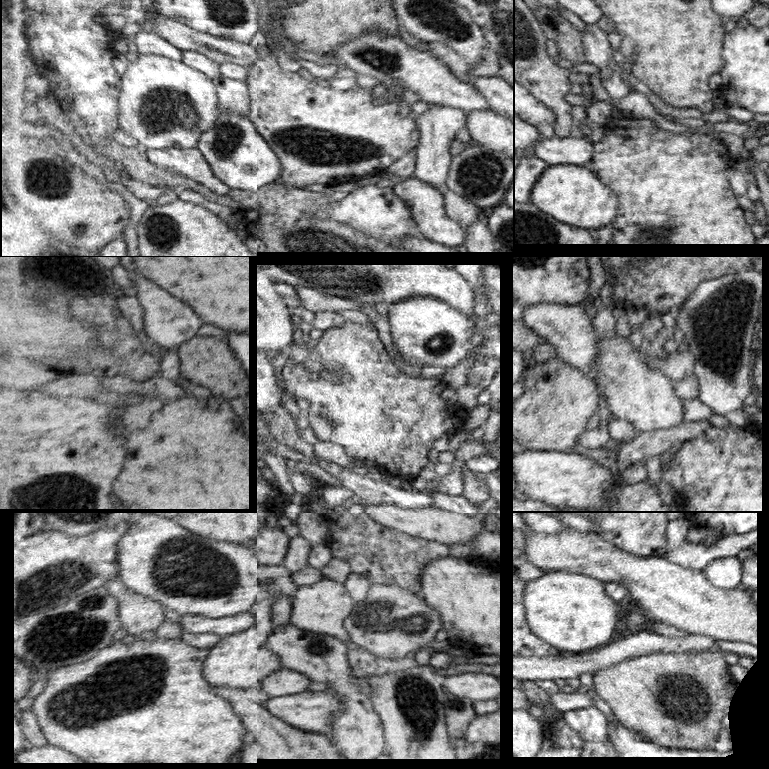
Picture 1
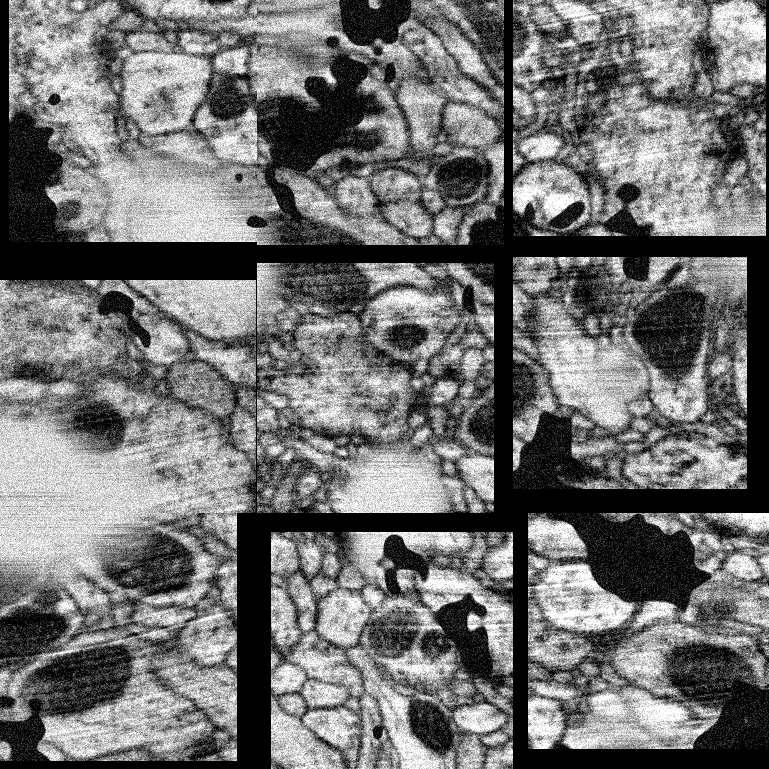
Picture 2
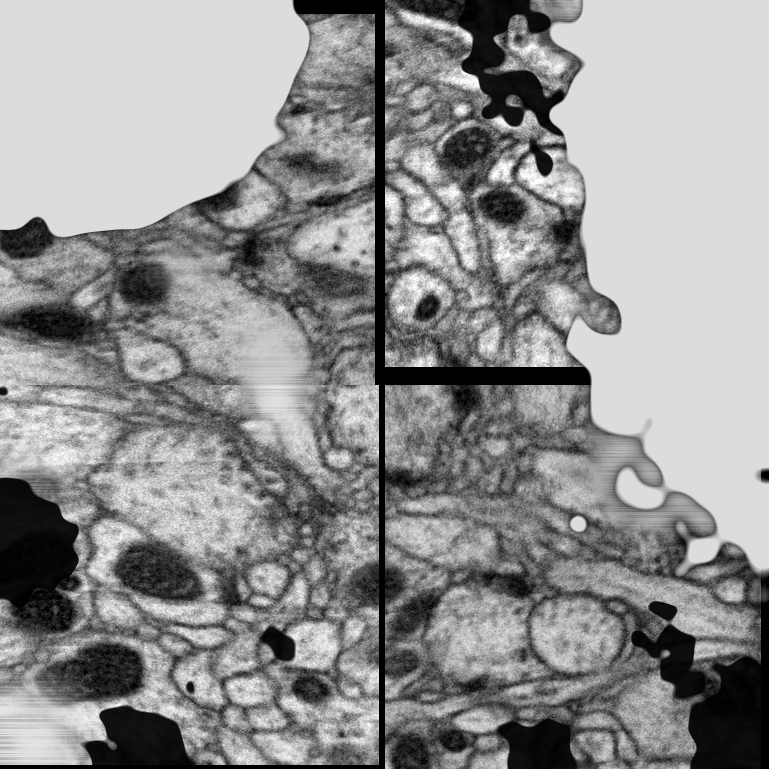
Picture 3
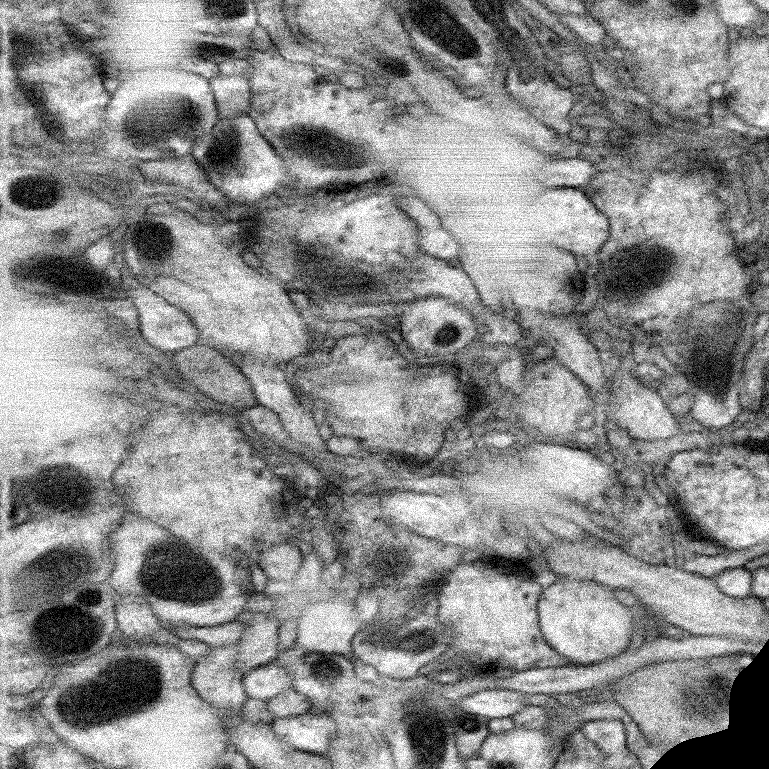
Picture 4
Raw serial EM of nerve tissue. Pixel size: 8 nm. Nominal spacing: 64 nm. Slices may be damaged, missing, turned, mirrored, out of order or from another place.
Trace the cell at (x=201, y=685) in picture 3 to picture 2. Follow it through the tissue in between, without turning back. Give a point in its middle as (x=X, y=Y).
(x=209, y=637)

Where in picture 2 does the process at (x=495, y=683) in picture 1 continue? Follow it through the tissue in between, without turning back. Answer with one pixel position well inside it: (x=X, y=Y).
(x=479, y=719)

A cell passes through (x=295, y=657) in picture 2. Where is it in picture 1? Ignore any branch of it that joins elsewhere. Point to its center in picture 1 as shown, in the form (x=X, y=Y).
(x=360, y=733)

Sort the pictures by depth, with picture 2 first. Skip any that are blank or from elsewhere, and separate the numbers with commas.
2, 1, 4, 3

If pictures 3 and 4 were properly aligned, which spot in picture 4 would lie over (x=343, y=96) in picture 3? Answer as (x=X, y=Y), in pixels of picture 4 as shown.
(x=362, y=75)

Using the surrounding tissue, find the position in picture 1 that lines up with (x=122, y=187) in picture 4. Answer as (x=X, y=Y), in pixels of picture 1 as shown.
(x=133, y=177)

